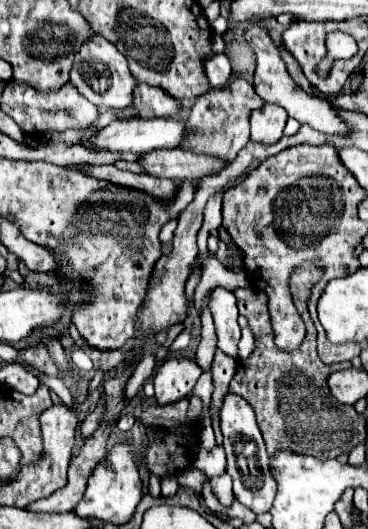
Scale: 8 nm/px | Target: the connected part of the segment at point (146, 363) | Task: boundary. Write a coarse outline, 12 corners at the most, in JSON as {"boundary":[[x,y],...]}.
{"boundary":[[155,347],[135,367],[127,387],[127,399],[151,377],[155,367]]}

